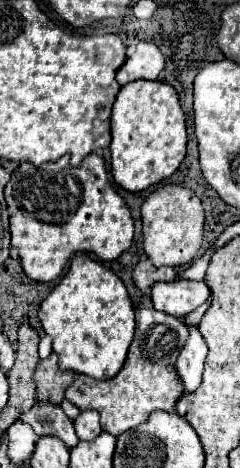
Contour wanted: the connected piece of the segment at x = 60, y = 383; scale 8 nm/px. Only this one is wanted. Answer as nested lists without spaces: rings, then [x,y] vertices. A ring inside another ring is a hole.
[[[52,352],[46,360],[38,362],[34,382],[36,382],[36,398],[40,402],[52,402],[60,404],[64,400],[66,388],[74,382],[74,372],[60,370],[58,358]]]

